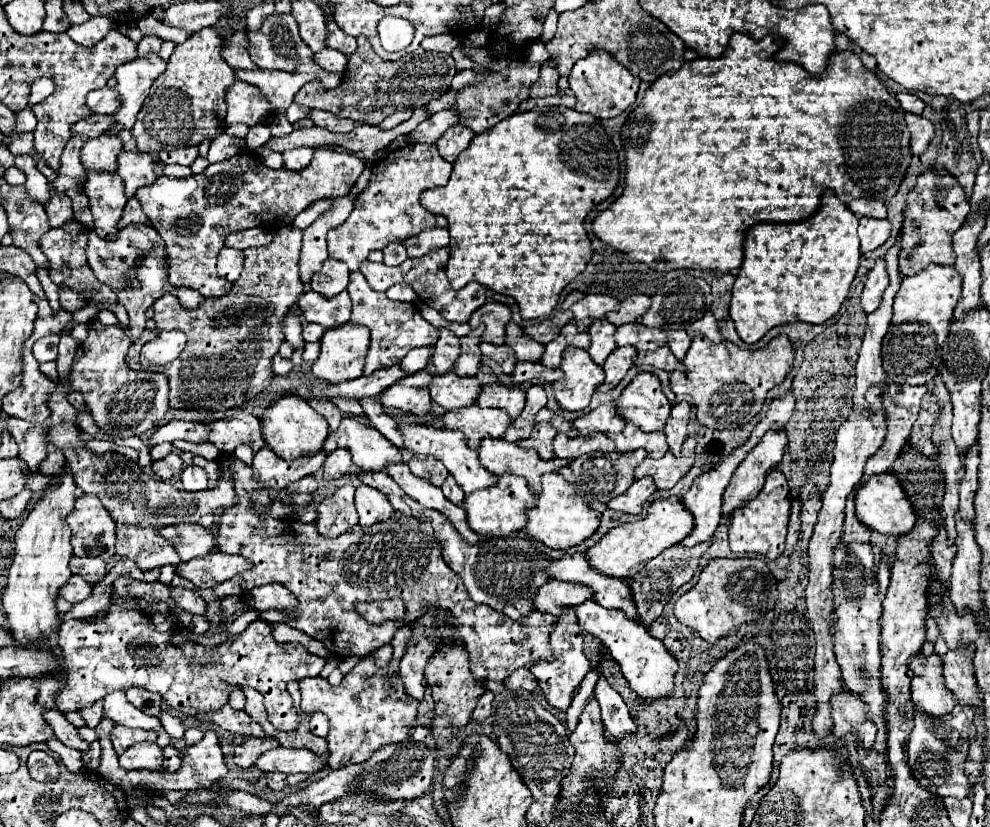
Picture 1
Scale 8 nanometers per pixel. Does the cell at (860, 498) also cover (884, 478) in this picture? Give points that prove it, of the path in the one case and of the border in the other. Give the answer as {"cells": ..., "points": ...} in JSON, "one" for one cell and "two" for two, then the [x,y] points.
{"cells":"one","points":[[882,489]]}

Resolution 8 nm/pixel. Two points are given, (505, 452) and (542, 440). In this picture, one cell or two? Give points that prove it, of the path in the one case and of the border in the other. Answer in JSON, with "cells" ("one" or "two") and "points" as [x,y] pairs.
{"cells":"two","points":[[518,444],[519,447],[525,449],[537,450],[540,458],[544,461],[549,461],[549,459],[555,458]]}

